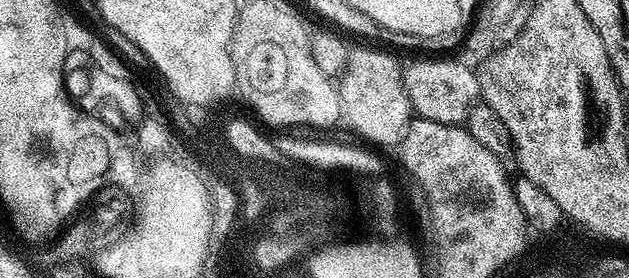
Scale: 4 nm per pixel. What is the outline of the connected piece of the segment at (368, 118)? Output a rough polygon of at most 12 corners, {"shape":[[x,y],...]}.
{"shape":[[350,53],[342,113],[373,146],[399,146],[414,120],[405,70]]}

